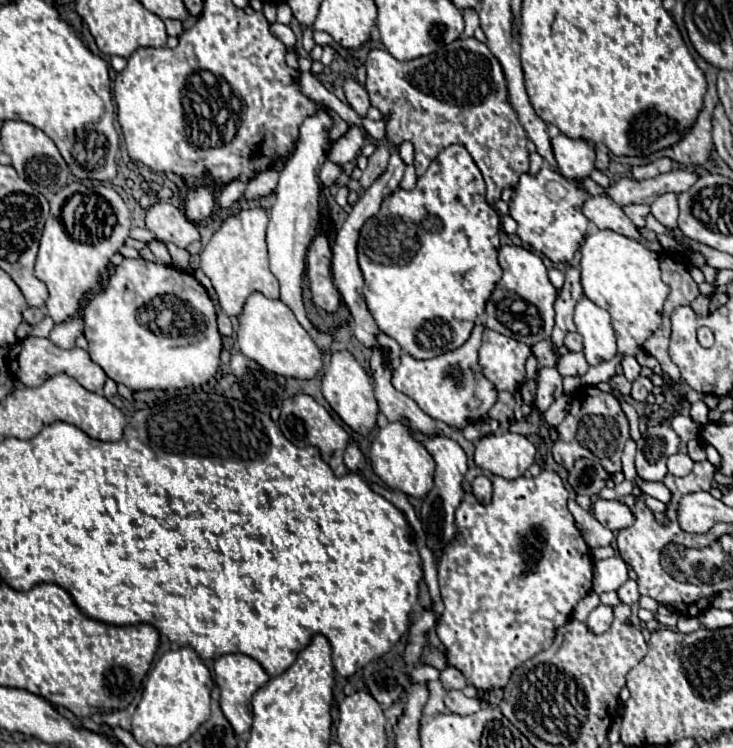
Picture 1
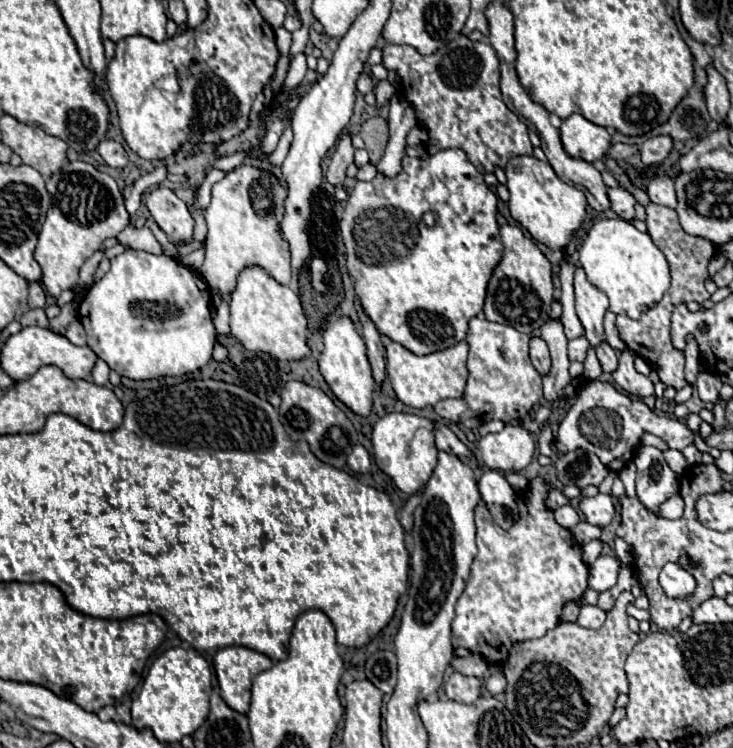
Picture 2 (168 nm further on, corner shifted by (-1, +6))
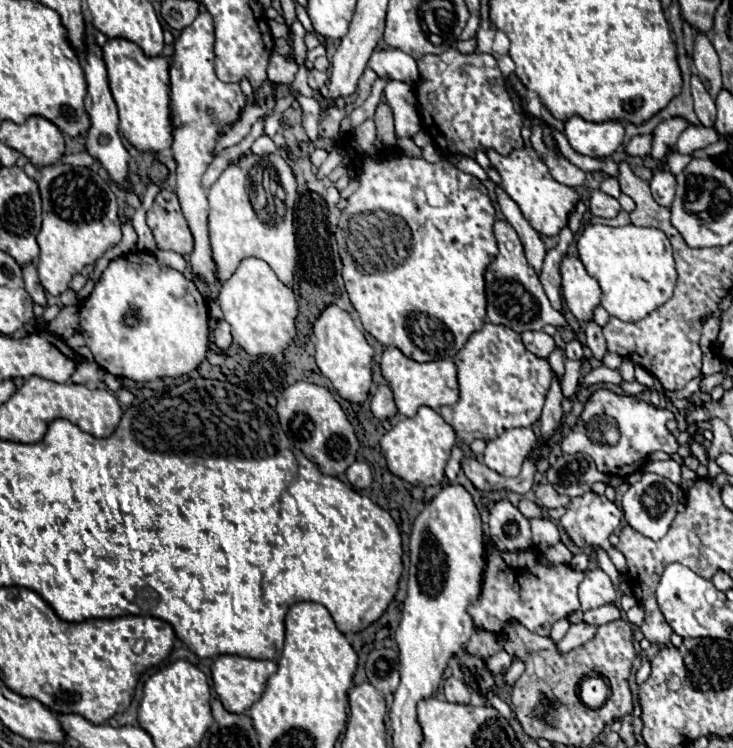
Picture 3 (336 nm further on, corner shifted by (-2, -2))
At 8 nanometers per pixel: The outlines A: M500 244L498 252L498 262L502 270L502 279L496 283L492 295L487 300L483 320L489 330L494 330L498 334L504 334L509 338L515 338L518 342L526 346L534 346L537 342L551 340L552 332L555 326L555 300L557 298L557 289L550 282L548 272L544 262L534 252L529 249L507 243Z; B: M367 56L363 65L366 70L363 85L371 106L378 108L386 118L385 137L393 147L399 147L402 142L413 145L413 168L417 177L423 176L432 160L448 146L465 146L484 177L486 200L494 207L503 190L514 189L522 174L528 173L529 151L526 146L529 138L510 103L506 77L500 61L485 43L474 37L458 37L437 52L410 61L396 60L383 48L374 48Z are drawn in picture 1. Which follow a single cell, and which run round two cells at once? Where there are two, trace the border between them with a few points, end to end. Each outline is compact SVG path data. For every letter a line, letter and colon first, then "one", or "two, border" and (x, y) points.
A: one
B: one

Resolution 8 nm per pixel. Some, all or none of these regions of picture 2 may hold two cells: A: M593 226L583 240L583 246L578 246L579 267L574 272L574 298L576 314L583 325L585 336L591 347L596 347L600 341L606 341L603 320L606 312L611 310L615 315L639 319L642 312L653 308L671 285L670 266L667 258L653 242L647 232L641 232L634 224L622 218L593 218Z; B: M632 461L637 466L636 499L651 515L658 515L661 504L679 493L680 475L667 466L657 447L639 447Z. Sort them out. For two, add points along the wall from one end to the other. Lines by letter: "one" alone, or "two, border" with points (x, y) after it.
A: two, border (581, 265), (586, 277), (605, 294), (608, 309)
B: one

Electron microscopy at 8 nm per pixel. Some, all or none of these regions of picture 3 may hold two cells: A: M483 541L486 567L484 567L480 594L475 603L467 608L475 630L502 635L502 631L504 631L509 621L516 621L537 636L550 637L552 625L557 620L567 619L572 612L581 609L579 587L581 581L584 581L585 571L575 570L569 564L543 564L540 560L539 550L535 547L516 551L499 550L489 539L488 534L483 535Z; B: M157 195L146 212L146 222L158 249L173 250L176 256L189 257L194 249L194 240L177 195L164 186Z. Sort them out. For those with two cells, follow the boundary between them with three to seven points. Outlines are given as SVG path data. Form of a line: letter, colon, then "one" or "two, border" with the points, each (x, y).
A: one
B: one

